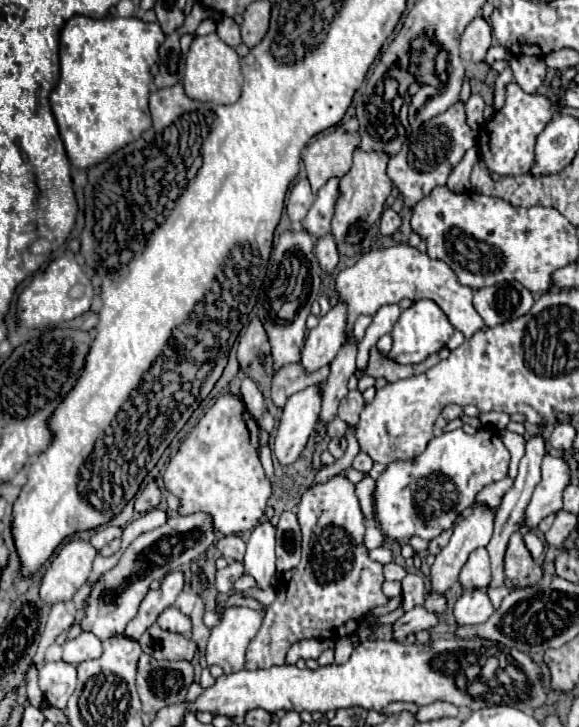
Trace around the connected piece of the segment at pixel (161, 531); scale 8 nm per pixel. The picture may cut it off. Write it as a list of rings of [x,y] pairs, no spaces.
[[[203,512],[195,516],[175,516],[169,518],[163,526],[141,534],[135,538],[127,550],[121,554],[119,562],[95,578],[91,586],[91,594],[85,602],[85,616],[79,622],[81,630],[93,632],[99,640],[107,640],[111,636],[123,634],[125,626],[135,618],[141,600],[145,598],[153,580],[163,580],[163,576],[171,570],[177,570],[183,564],[193,562],[199,554],[203,554],[215,540],[215,532],[211,528],[211,520],[203,516]]]

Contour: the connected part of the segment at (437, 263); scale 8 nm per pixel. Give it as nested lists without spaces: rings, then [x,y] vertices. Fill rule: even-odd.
[[[399,244],[391,248],[373,250],[367,254],[361,254],[361,258],[341,270],[335,278],[335,290],[339,294],[339,302],[347,306],[347,330],[345,330],[345,344],[351,336],[353,322],[361,314],[373,316],[381,306],[385,304],[397,304],[403,298],[409,300],[433,300],[449,318],[455,330],[459,330],[465,338],[471,338],[477,330],[487,330],[481,316],[473,308],[473,290],[467,286],[461,286],[457,282],[455,272],[443,264],[441,260],[431,260],[427,254],[419,252],[417,248],[409,244]]]

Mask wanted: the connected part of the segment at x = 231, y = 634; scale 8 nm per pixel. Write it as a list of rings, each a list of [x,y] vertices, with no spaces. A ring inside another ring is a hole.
[[[225,608],[221,622],[211,630],[207,642],[207,664],[221,666],[225,674],[243,670],[245,650],[259,630],[263,616],[251,608]]]

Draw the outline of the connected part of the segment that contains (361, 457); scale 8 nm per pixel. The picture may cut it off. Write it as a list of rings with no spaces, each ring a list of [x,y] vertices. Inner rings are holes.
[[[359,452],[351,466],[353,466],[355,470],[359,470],[359,472],[369,472],[369,470],[371,470],[371,466],[373,466],[373,460],[371,460],[365,452]]]

